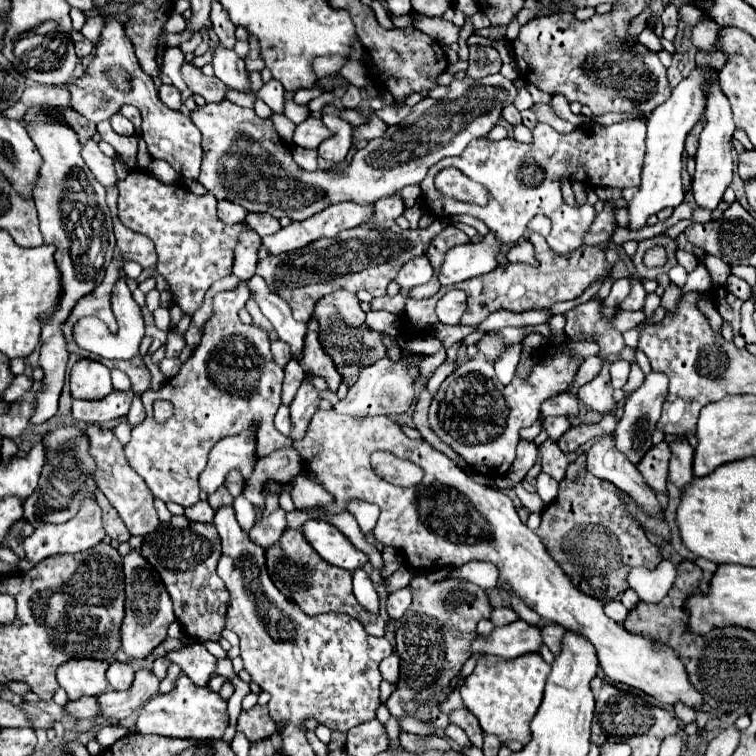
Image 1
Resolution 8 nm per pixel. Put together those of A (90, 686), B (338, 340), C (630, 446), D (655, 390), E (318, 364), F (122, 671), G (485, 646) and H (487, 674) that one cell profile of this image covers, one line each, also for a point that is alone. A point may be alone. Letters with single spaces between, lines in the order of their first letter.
A
B
C D
E
F
G
H

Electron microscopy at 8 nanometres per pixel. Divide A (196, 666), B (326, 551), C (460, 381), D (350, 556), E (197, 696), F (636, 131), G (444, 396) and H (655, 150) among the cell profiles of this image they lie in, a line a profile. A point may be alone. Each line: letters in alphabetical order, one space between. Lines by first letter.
A
B D
C G
E
F
H

